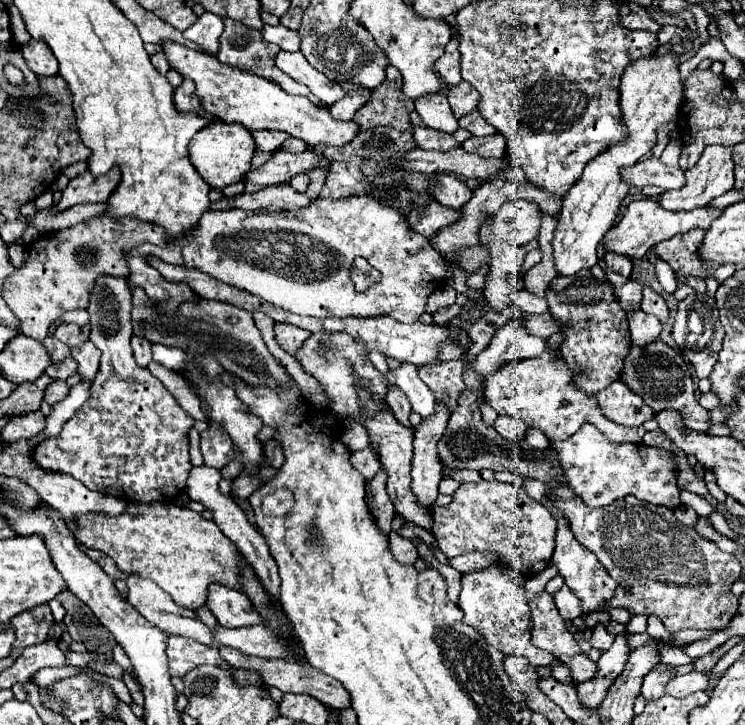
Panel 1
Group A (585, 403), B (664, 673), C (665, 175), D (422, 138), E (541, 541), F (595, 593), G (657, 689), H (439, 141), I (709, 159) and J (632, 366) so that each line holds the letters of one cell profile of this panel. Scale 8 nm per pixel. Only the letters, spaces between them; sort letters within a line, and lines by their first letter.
A
B G
C
D H
E
F
I
J

